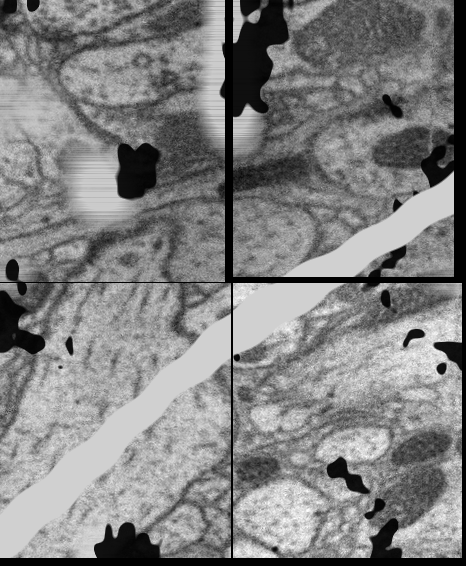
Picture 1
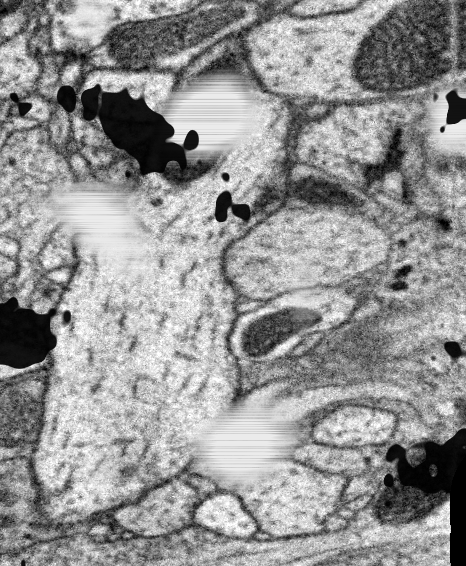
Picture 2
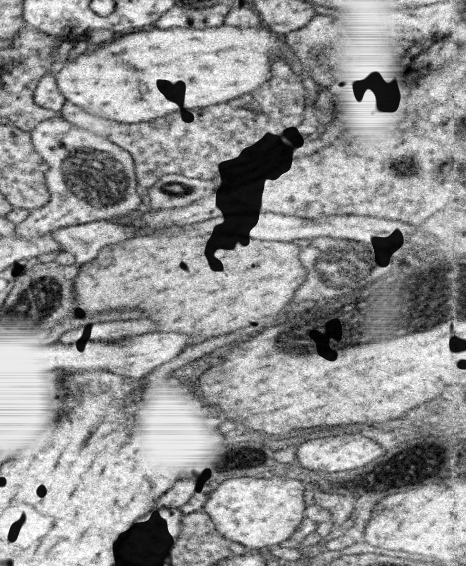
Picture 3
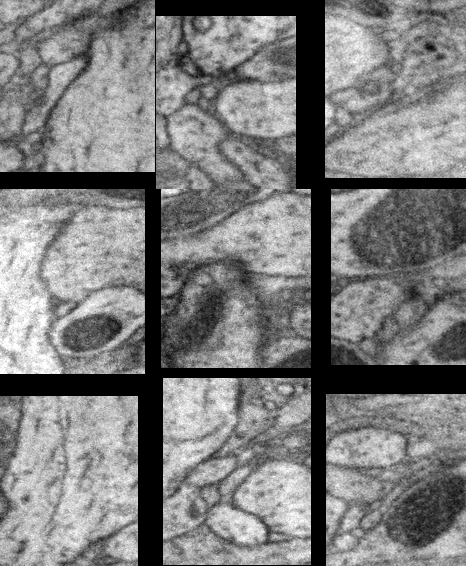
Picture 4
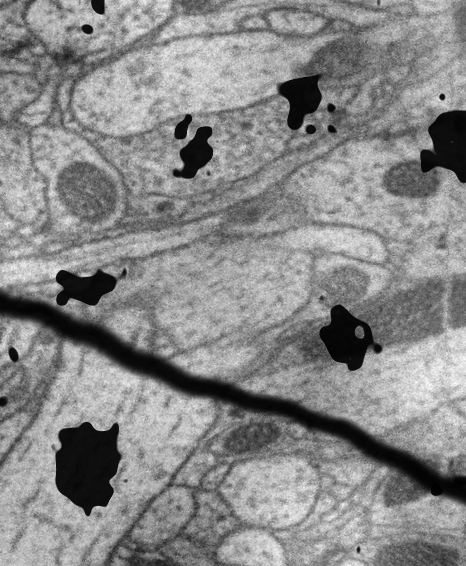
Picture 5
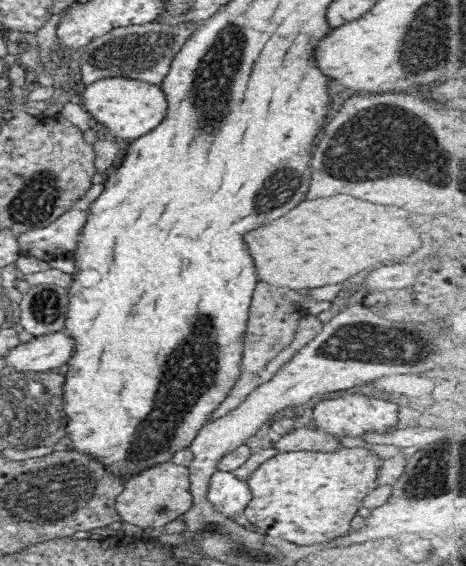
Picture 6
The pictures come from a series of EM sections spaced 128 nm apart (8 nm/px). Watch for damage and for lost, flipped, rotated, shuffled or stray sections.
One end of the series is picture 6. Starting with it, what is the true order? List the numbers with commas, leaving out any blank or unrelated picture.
6, 2, 4, 1, 5, 3

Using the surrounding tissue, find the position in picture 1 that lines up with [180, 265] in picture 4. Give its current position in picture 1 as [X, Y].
[159, 75]

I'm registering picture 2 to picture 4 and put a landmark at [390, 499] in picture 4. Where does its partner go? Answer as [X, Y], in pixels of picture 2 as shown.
[375, 483]

